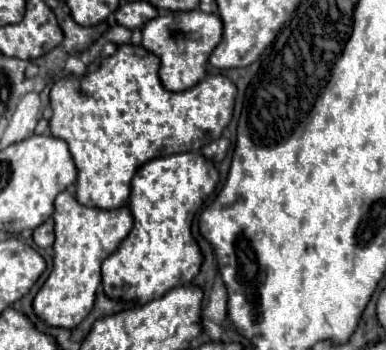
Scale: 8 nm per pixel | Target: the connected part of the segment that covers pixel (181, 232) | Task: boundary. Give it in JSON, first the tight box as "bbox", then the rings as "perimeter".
{"bbox":[102,153,218,305],"perimeter":[[[176,153],[148,161],[138,169],[130,189],[134,227],[120,247],[102,263],[106,297],[144,305],[174,287],[186,287],[198,275],[202,253],[192,237],[192,219],[214,193],[218,169],[200,153]]]}

